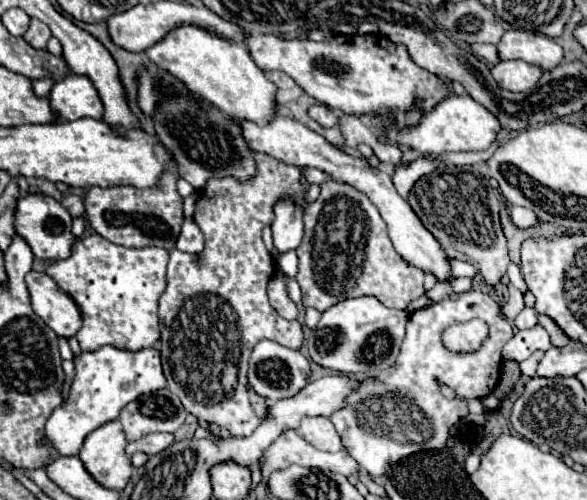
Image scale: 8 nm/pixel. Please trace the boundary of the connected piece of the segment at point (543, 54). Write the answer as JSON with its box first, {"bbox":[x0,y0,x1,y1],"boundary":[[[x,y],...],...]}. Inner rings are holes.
{"bbox":[497,29,563,71],"boundary":[[[523,29],[507,31],[497,49],[501,59],[521,59],[543,71],[555,69],[563,61],[563,49],[555,39]]]}

